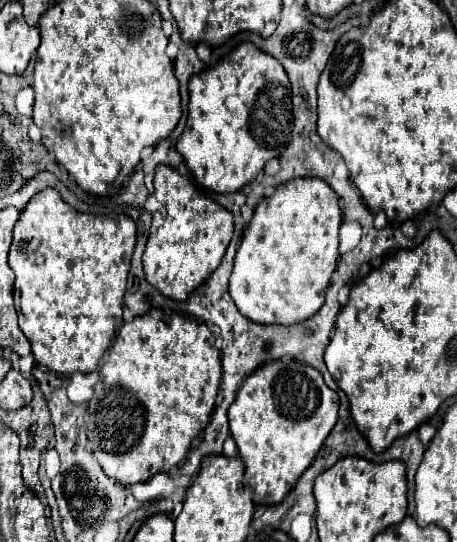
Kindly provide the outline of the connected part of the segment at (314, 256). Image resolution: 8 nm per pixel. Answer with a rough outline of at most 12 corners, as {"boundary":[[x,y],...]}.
{"boundary":[[320,178],[254,210],[230,296],[256,324],[314,316],[342,210]]}

